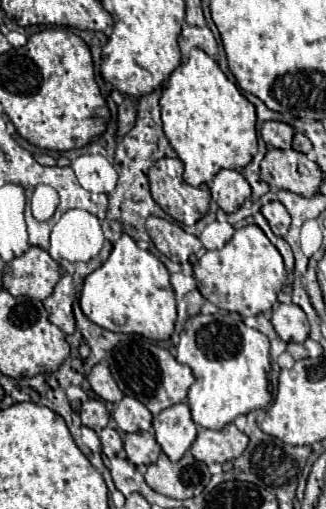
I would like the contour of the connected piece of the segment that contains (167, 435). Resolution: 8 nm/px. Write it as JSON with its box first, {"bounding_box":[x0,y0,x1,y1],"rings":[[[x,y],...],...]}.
{"bounding_box":[153,403,197,461],"rings":[[[177,403],[161,411],[153,419],[153,429],[157,443],[171,461],[179,461],[197,437],[197,427],[187,403]]]}

